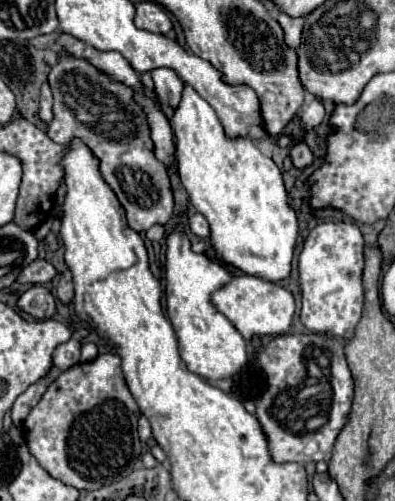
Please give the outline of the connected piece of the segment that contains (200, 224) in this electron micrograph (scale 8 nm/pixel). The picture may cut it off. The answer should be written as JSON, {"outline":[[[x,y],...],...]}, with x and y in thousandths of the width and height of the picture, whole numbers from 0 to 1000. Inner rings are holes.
{"outline":[[[514,427],[484,431],[484,435],[478,435],[478,455],[484,455],[484,463],[489,463],[494,471],[504,471],[504,475],[529,475],[529,471],[534,471],[529,443],[524,443],[524,435],[519,435]]]}

